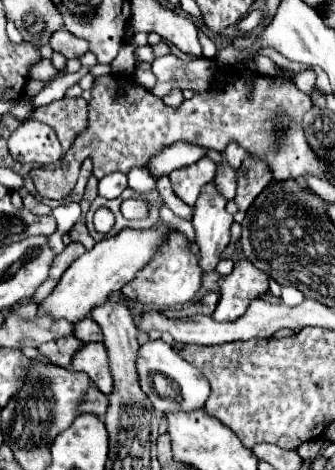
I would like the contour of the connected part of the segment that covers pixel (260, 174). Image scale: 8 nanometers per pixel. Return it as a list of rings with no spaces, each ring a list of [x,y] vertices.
[[[246,157],[238,171],[238,195],[234,199],[238,209],[246,211],[270,181],[272,171],[266,167],[266,163],[262,163],[262,159]]]

